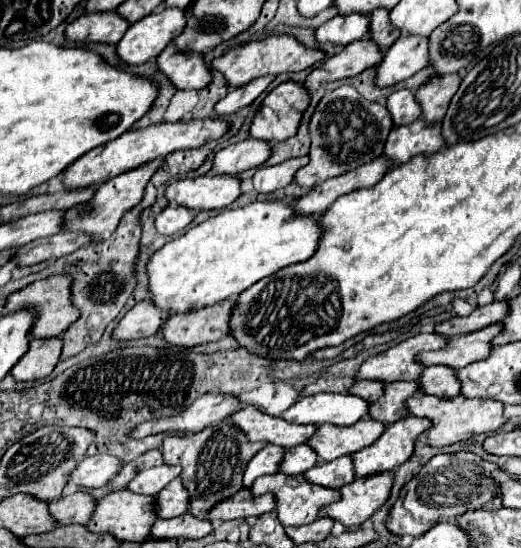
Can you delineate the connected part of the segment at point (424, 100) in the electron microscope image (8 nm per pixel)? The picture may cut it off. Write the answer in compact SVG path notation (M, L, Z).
M442 75L432 77L428 83L424 83L416 91L416 101L422 109L422 119L428 123L440 123L444 119L444 113L448 109L450 99L458 91L460 75Z

